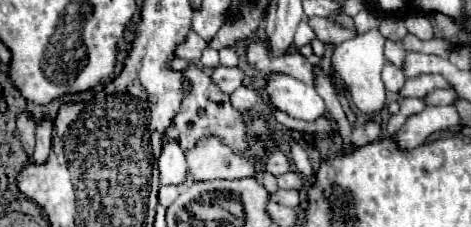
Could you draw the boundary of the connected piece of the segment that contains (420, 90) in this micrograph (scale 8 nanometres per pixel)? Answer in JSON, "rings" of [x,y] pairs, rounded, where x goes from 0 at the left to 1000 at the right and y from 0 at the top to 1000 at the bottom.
{"rings":[[[892,326],[883,344],[862,344],[862,370],[854,379],[854,396],[845,405],[854,432],[870,432],[870,423],[904,423],[909,405],[917,405],[921,388],[943,388],[951,379],[951,361],[930,335],[930,326]]]}

